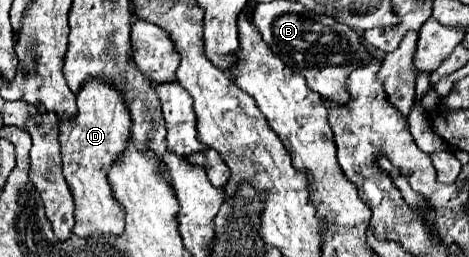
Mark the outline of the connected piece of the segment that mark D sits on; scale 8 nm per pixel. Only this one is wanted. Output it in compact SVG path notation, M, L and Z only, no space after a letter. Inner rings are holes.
M89 79L81 93L77 95L77 117L71 121L63 121L59 127L59 143L61 143L61 155L63 155L63 175L69 183L69 189L75 199L75 227L73 233L79 237L91 237L93 233L99 235L121 235L125 231L125 211L121 211L121 205L113 199L113 191L107 181L109 167L119 161L123 155L127 141L129 141L129 111L125 107L125 101L121 99L119 91L109 87L109 83L103 83L101 79Z

